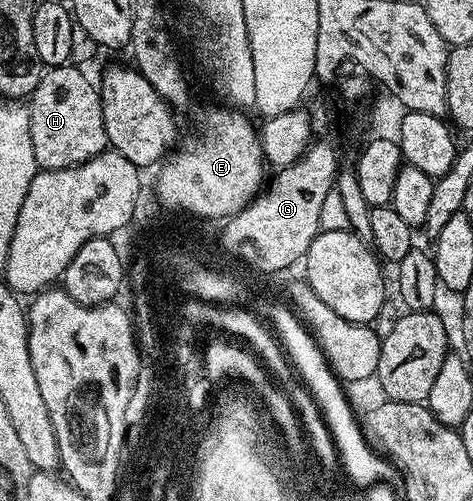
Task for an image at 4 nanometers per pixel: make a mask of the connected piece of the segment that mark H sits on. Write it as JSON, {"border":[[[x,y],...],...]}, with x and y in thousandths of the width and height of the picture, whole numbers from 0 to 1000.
{"border":[[[146,124],[123,136],[97,136],[89,146],[76,180],[59,194],[63,218],[63,273],[68,275],[68,307],[82,337],[150,335],[163,327],[203,315],[214,303],[226,301],[228,281],[220,259],[220,228],[209,178],[180,152],[171,134]]]}

